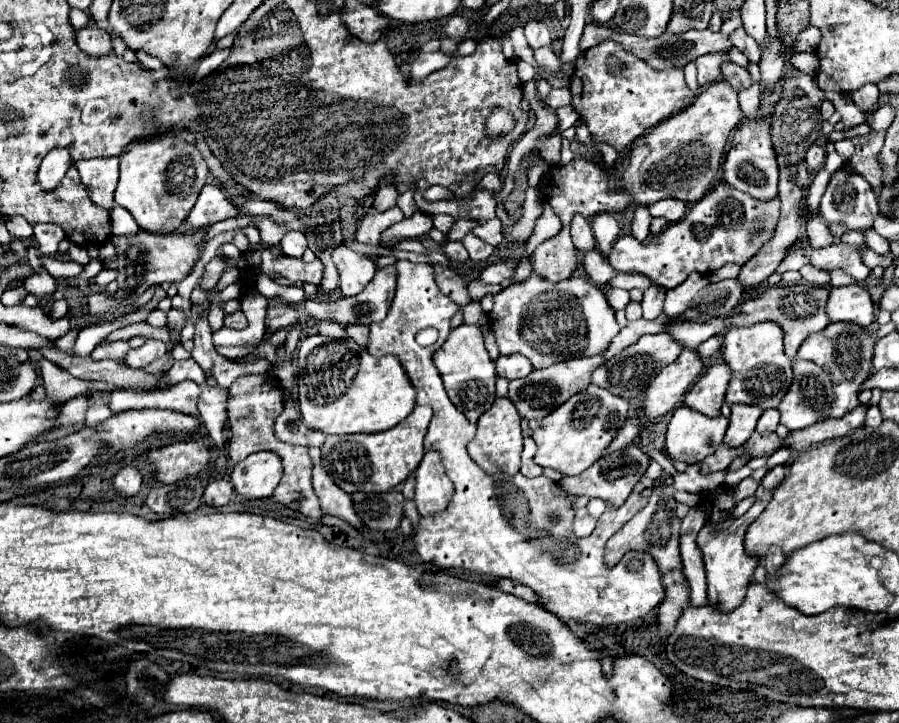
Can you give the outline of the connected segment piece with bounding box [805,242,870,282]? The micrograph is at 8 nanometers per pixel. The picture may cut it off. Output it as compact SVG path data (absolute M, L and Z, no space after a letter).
M831 244L827 248L805 248L805 254L809 262L823 270L835 270L841 268L847 274L851 274L858 282L865 280L870 275L870 269L861 262L861 254L857 246L847 244Z

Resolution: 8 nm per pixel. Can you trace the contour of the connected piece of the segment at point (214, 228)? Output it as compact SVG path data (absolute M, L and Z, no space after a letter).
M230 218L221 222L217 222L208 227L207 234L205 235L205 238L201 243L201 246L204 245L203 243L212 239L221 232L242 229L248 226L256 228L256 224L253 221L248 220L246 218L242 219Z

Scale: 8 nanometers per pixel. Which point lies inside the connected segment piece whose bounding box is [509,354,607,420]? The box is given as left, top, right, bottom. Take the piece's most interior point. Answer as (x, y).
(535, 396)

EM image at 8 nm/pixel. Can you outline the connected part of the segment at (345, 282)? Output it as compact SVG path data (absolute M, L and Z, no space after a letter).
M342 244L335 248L333 258L343 296L355 296L371 282L375 274L375 262L365 255L356 253Z

